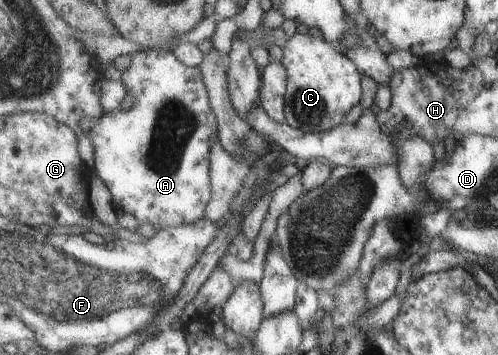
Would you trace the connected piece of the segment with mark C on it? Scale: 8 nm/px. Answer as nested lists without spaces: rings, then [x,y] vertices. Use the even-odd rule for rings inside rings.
[[[294,34],[285,44],[282,60],[287,68],[285,112],[287,123],[305,133],[329,131],[344,123],[346,115],[363,99],[363,75],[357,64],[323,37]]]

